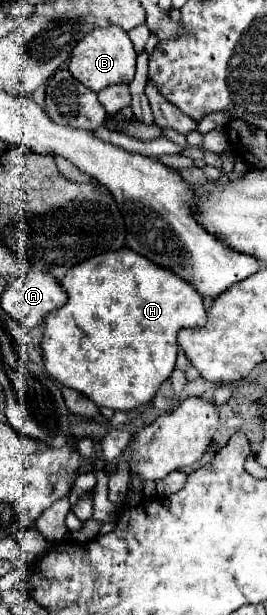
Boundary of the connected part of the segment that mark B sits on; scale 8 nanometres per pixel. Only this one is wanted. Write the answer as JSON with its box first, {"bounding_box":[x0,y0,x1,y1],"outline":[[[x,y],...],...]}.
{"bounding_box":[69,26,137,92],"outline":[[[117,26],[97,28],[97,30],[89,32],[73,48],[69,70],[87,88],[91,88],[93,92],[101,92],[103,88],[111,86],[111,84],[129,84],[135,76],[135,58],[137,58],[137,52],[125,30],[121,30]]]}

